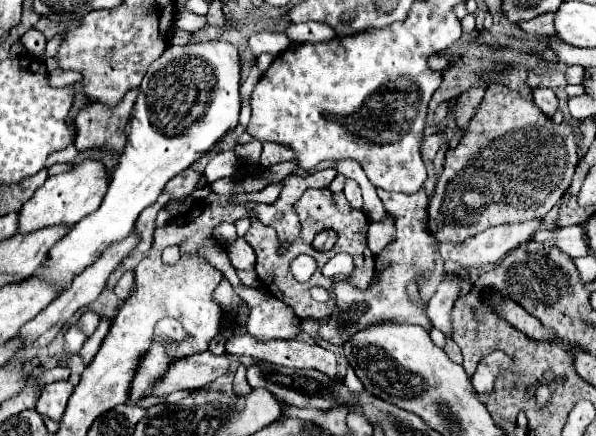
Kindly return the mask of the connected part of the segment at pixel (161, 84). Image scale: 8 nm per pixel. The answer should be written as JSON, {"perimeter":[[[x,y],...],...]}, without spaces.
{"perimeter":[[[219,39],[183,47],[169,45],[143,77],[129,121],[127,145],[101,207],[71,227],[69,235],[49,251],[49,259],[35,275],[57,279],[57,283],[65,283],[65,279],[73,281],[109,243],[129,235],[139,213],[157,201],[167,181],[209,153],[225,135],[233,133],[241,113],[239,87],[241,59],[235,45]]]}

